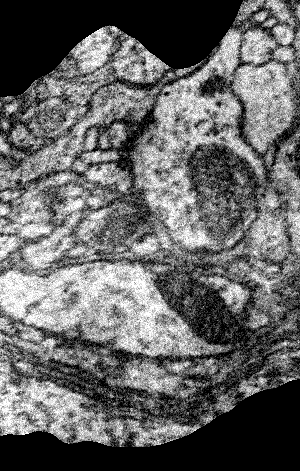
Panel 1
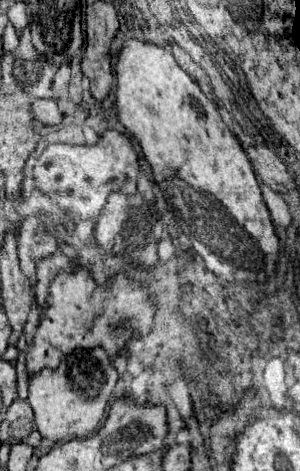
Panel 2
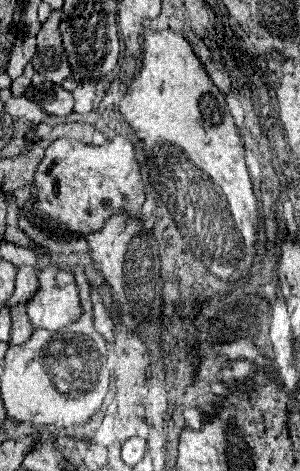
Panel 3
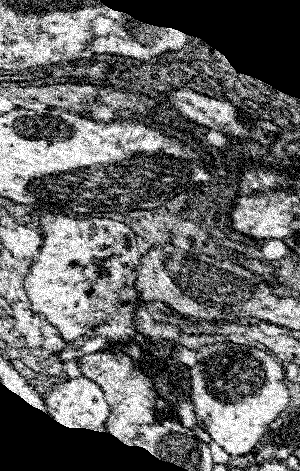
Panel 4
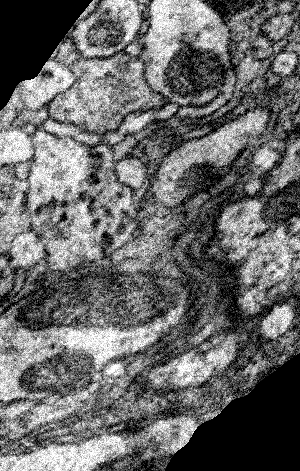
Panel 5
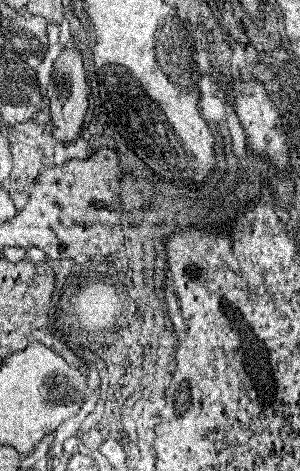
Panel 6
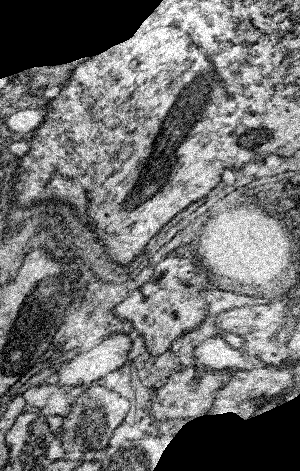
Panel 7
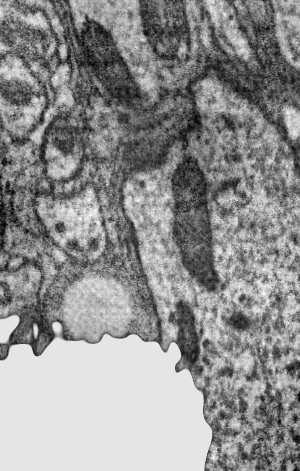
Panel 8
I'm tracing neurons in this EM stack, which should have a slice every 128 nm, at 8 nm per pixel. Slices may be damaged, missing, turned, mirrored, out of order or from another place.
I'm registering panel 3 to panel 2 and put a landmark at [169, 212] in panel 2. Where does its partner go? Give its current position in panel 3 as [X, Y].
[171, 214]

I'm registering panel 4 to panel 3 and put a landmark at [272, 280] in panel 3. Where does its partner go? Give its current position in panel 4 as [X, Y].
[242, 149]

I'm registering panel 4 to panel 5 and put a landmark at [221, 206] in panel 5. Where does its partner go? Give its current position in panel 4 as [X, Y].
[225, 249]

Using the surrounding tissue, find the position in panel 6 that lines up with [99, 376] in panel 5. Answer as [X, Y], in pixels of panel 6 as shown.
[216, 102]

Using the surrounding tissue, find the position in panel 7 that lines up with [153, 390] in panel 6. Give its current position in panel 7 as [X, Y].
[291, 158]

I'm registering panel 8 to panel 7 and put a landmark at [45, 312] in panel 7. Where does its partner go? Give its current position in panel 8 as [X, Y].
[135, 110]

